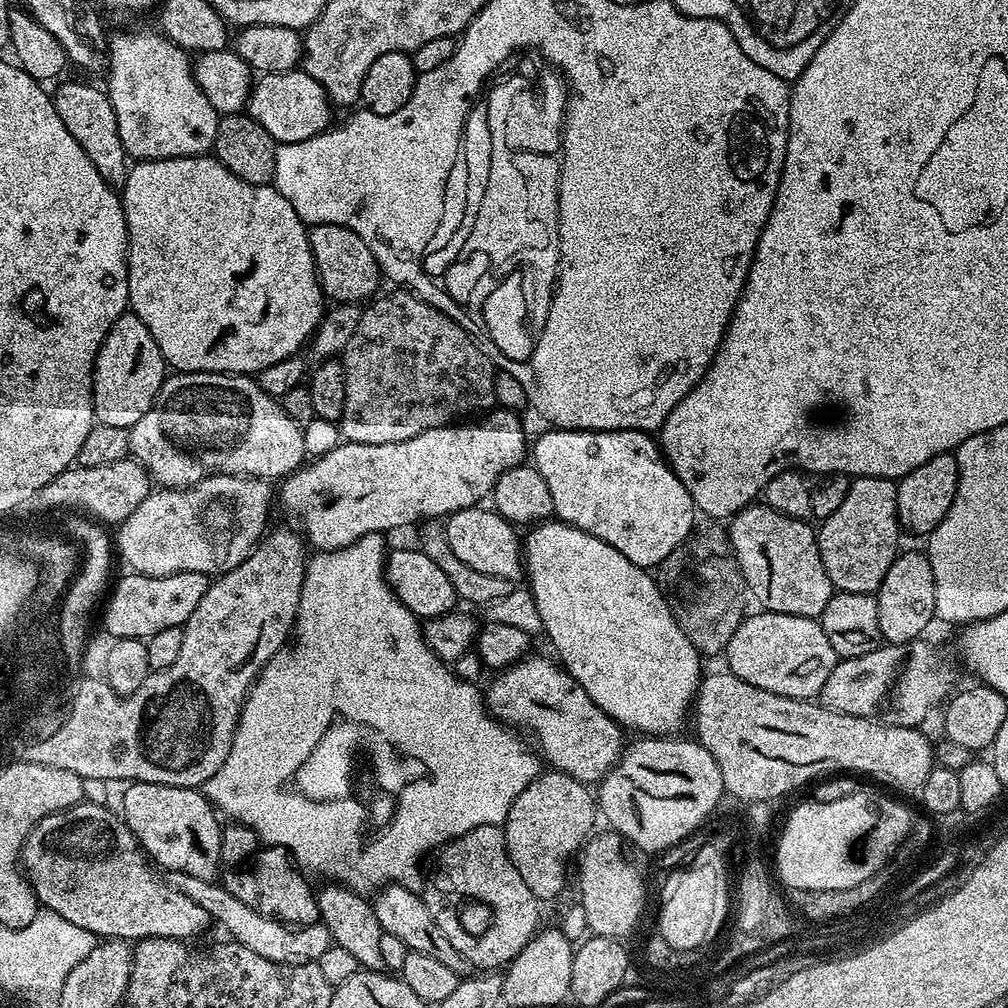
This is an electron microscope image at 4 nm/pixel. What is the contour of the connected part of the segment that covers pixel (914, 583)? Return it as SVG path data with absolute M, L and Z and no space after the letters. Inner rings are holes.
M901 551L886 570L886 578L882 578L882 586L875 592L878 602L878 626L881 637L889 644L908 644L911 640L919 640L925 635L928 623L933 623L936 615L934 606L934 570L930 570L930 562L923 551Z

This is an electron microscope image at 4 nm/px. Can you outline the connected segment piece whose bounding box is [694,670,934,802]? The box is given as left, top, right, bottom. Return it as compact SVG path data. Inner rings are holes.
M721 670L721 672L712 672L703 677L700 681L700 688L696 692L694 701L694 720L696 716L696 733L695 739L706 750L712 752L714 762L718 762L718 770L722 774L722 782L724 783L725 793L736 800L744 800L743 802L767 801L775 802L779 796L784 796L787 792L792 792L795 788L800 788L803 784L811 782L815 776L824 776L827 772L861 772L864 776L873 776L880 784L885 784L888 788L893 788L896 792L912 792L919 793L923 783L926 782L927 776L934 767L934 744L923 736L920 728L907 728L906 726L898 726L897 724L885 724L879 720L867 720L861 716L847 716L841 712L831 712L829 708L820 707L819 703L809 702L807 700L791 700L785 696L775 696L766 690L758 690L754 686L750 686L746 682L742 682L742 678L738 678L732 672Z

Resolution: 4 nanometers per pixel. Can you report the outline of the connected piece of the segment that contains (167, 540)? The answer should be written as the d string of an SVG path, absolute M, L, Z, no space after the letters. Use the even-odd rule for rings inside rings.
M217 474L214 476L206 476L203 480L199 480L197 484L191 484L189 488L160 488L148 493L148 496L142 502L142 506L138 506L138 510L134 510L134 514L130 514L128 520L123 520L114 532L114 548L120 556L129 564L133 573L142 576L169 576L170 574L182 574L183 572L200 572L209 578L215 577L217 574L223 574L234 570L234 566L238 566L250 553L252 549L260 543L265 535L268 524L268 511L272 508L272 500L274 504L274 488L267 479L257 478L255 476L229 476L227 474Z

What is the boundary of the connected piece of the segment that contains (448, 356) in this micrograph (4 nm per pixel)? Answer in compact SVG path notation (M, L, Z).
M392 291L396 292L373 299L361 311L358 330L354 330L342 353L346 370L346 406L338 427L344 435L341 437L349 444L406 442L426 430L471 417L468 416L471 412L483 413L496 404L494 382L498 369L486 354L482 354L463 323L451 320L445 312L430 306L415 292Z

